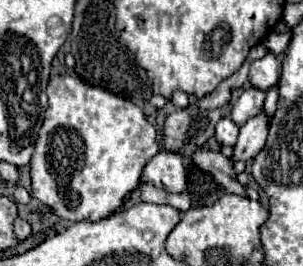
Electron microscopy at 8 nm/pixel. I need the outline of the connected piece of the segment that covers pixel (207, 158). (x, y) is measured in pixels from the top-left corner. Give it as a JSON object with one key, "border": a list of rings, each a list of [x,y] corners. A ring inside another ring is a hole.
{"border":[[[199,146],[199,148],[195,148],[195,156],[191,156],[191,162],[197,168],[201,168],[203,172],[211,174],[227,192],[247,196],[245,186],[239,184],[237,172],[233,170],[233,164],[231,164],[231,160],[227,156],[223,156],[219,152],[211,152],[211,150]]]}

